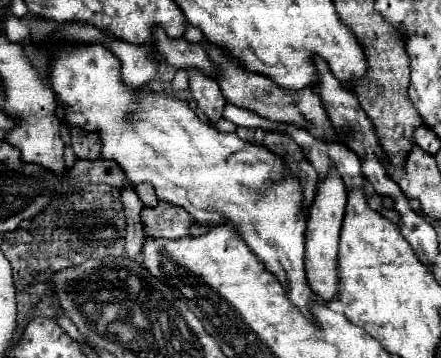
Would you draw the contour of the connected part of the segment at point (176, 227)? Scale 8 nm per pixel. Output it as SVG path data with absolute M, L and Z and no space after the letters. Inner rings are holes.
M159 201L155 209L143 209L141 211L141 223L145 237L163 237L163 239L181 239L187 235L191 227L191 217L189 213L179 213L175 205L171 205L171 213L165 211L165 201Z

